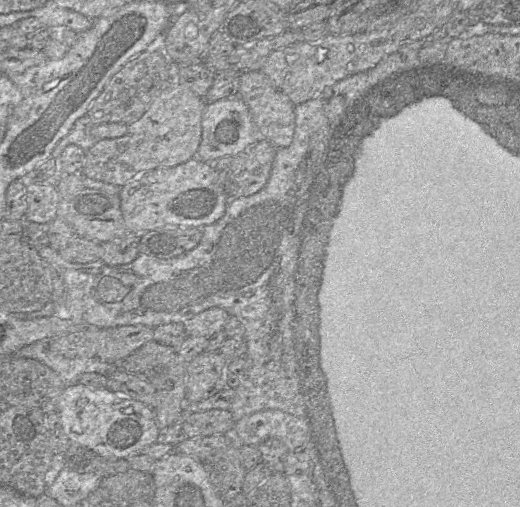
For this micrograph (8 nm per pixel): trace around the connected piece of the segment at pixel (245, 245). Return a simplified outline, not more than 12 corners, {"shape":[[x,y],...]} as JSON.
{"shape":[[295,105],[265,186],[192,250],[109,266],[36,248],[79,325],[244,326],[234,422],[306,418],[292,348],[307,191],[331,126]]}

